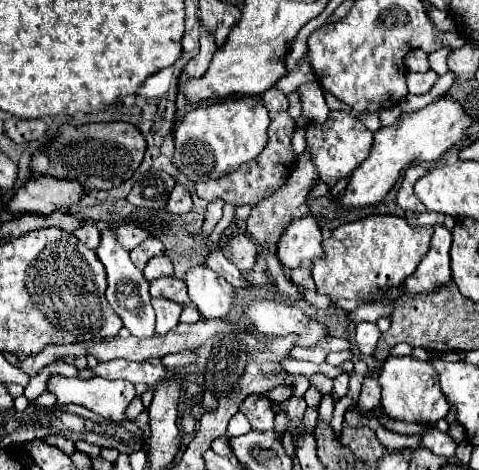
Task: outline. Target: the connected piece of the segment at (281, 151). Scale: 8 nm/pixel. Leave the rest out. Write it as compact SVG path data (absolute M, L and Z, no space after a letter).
M288 113L274 115L268 127L268 145L264 147L262 155L258 155L258 159L252 159L250 163L246 163L246 167L240 167L238 171L222 179L196 183L196 195L206 201L212 201L214 197L222 197L226 203L234 203L236 207L246 205L246 203L254 205L262 201L264 197L272 195L278 187L282 187L284 179L290 177L290 173L294 171L294 155L292 155L292 145L290 145L292 133L294 133L294 121L290 119L290 115Z

